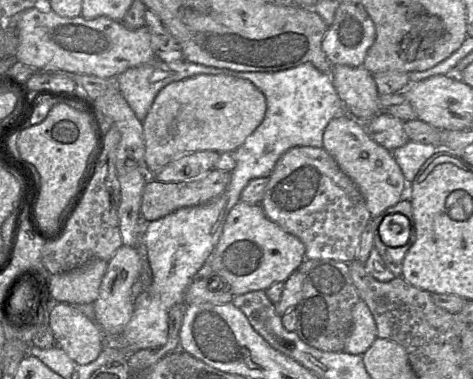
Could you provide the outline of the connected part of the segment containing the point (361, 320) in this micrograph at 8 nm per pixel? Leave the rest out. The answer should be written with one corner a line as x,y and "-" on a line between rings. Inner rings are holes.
359,300
352,311
352,328
345,343
344,352
363,355
377,338
377,327
373,315
363,300

